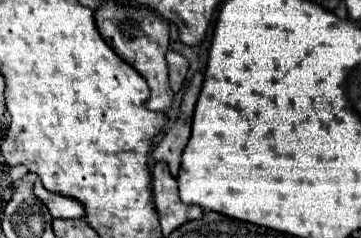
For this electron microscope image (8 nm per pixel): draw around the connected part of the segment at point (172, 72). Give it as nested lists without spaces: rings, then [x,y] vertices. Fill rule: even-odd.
[[[173,50],[167,52],[167,64],[169,64],[169,84],[171,84],[171,90],[179,92],[183,88],[185,78],[187,78],[189,64],[187,64],[187,60],[181,54],[177,54]]]

